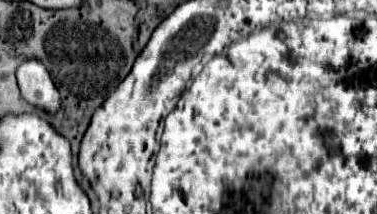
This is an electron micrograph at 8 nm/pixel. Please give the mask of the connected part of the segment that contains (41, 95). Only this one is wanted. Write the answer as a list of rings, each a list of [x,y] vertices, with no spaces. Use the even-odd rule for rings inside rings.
[[[26,58],[22,60],[22,64],[16,70],[16,78],[18,78],[18,86],[22,96],[34,104],[40,106],[48,112],[56,112],[60,106],[60,94],[48,74],[48,70],[44,68],[44,64],[38,58]]]

